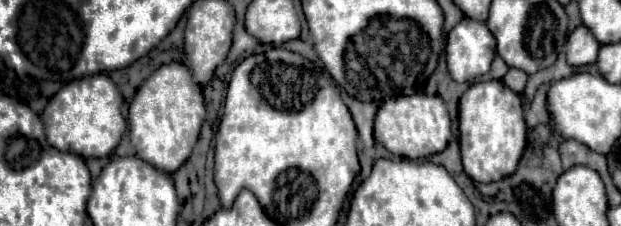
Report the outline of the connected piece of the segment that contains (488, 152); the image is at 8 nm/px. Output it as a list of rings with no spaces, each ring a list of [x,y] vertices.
[[[490,80],[472,84],[460,98],[458,130],[464,172],[476,182],[494,182],[510,176],[526,146],[526,124],[522,114],[520,96],[514,94],[504,82]]]

